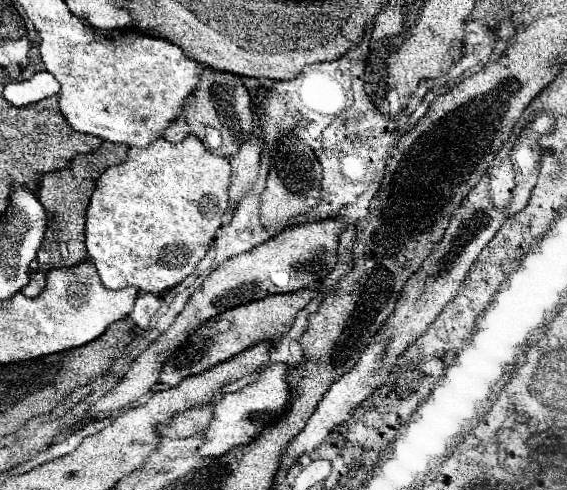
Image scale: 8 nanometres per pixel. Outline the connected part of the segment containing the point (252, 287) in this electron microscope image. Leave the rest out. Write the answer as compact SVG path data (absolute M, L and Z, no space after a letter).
M333 217L313 221L313 223L293 225L293 227L283 229L273 239L261 243L259 247L225 261L219 269L215 269L203 281L203 287L193 293L193 297L189 299L185 309L177 315L173 325L145 353L141 353L137 357L137 361L133 361L129 373L119 381L119 385L111 393L101 397L91 407L91 411L85 415L85 419L89 419L89 417L103 419L103 417L123 409L125 405L137 401L143 393L147 393L159 381L159 371L161 371L165 359L181 343L185 343L187 337L193 331L197 331L197 327L201 323L219 315L221 311L227 311L229 307L237 307L241 303L257 301L265 295L291 293L291 291L299 291L299 289L307 289L307 287L317 287L317 283L321 283L339 263L337 249L339 249L339 235L343 231L345 231L345 221L333 219Z

